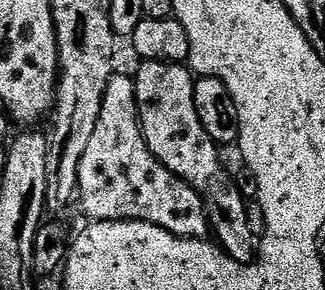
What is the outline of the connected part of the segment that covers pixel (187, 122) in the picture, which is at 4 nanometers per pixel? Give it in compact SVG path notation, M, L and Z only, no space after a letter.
M154 60L142 63L133 85L137 91L137 119L141 121L141 136L147 142L151 154L171 174L185 180L197 191L205 201L205 212L209 216L209 230L216 243L229 259L237 264L252 264L259 247L258 241L251 234L251 226L247 222L246 197L241 197L237 188L232 188L221 173L221 156L218 145L208 136L200 122L195 104L195 76L185 64L160 64Z

